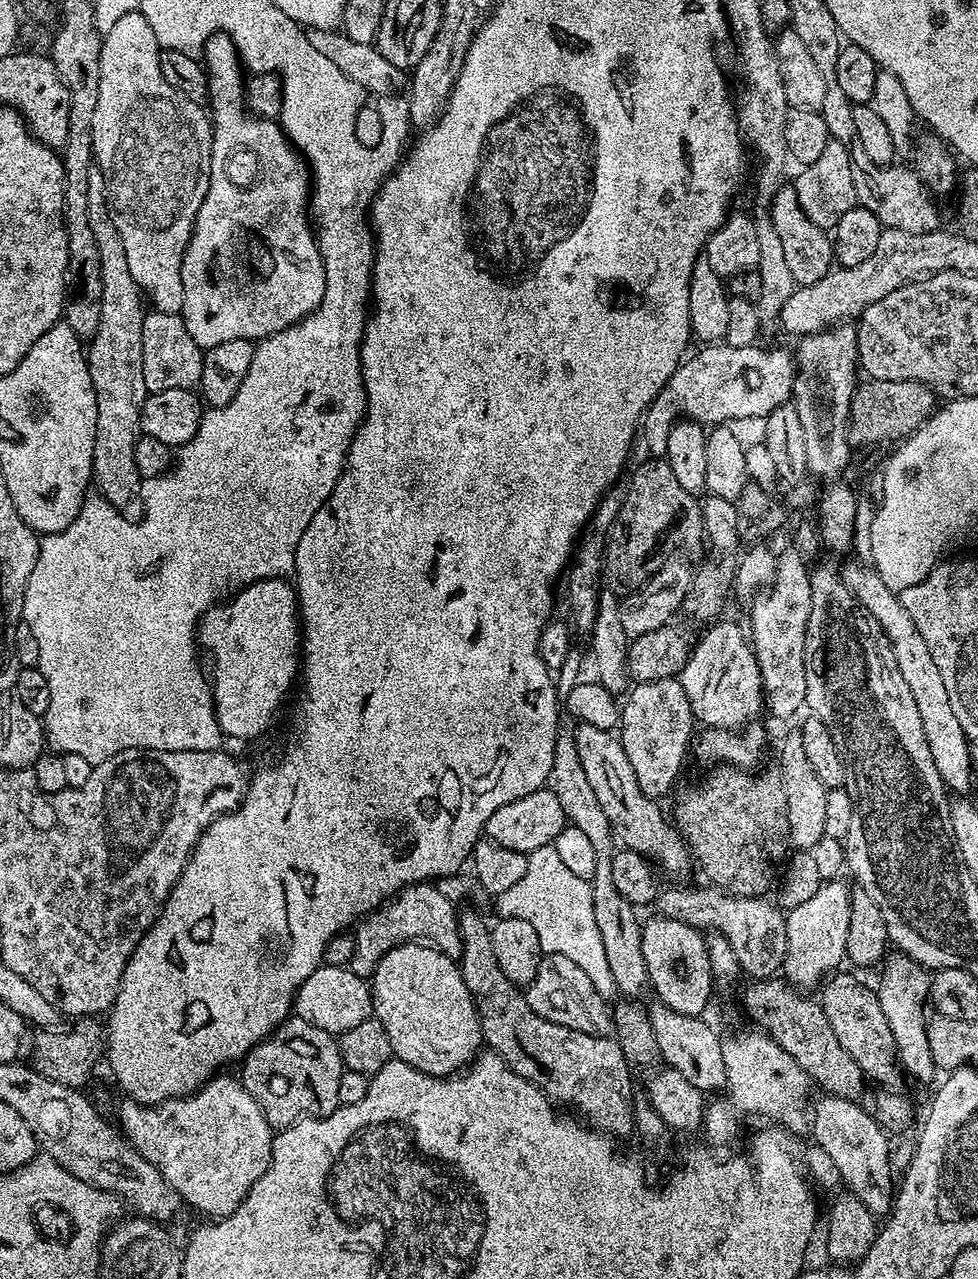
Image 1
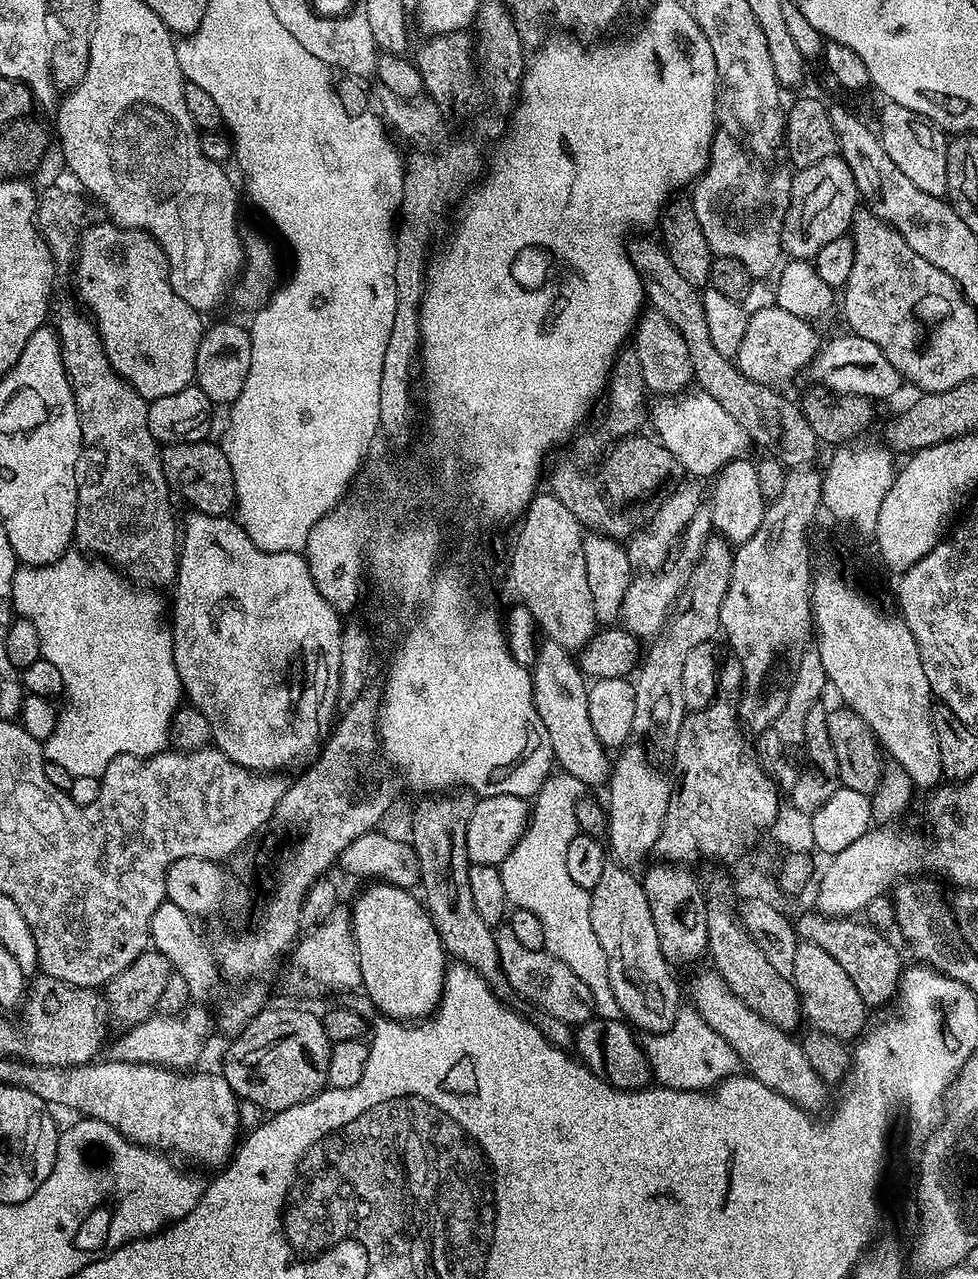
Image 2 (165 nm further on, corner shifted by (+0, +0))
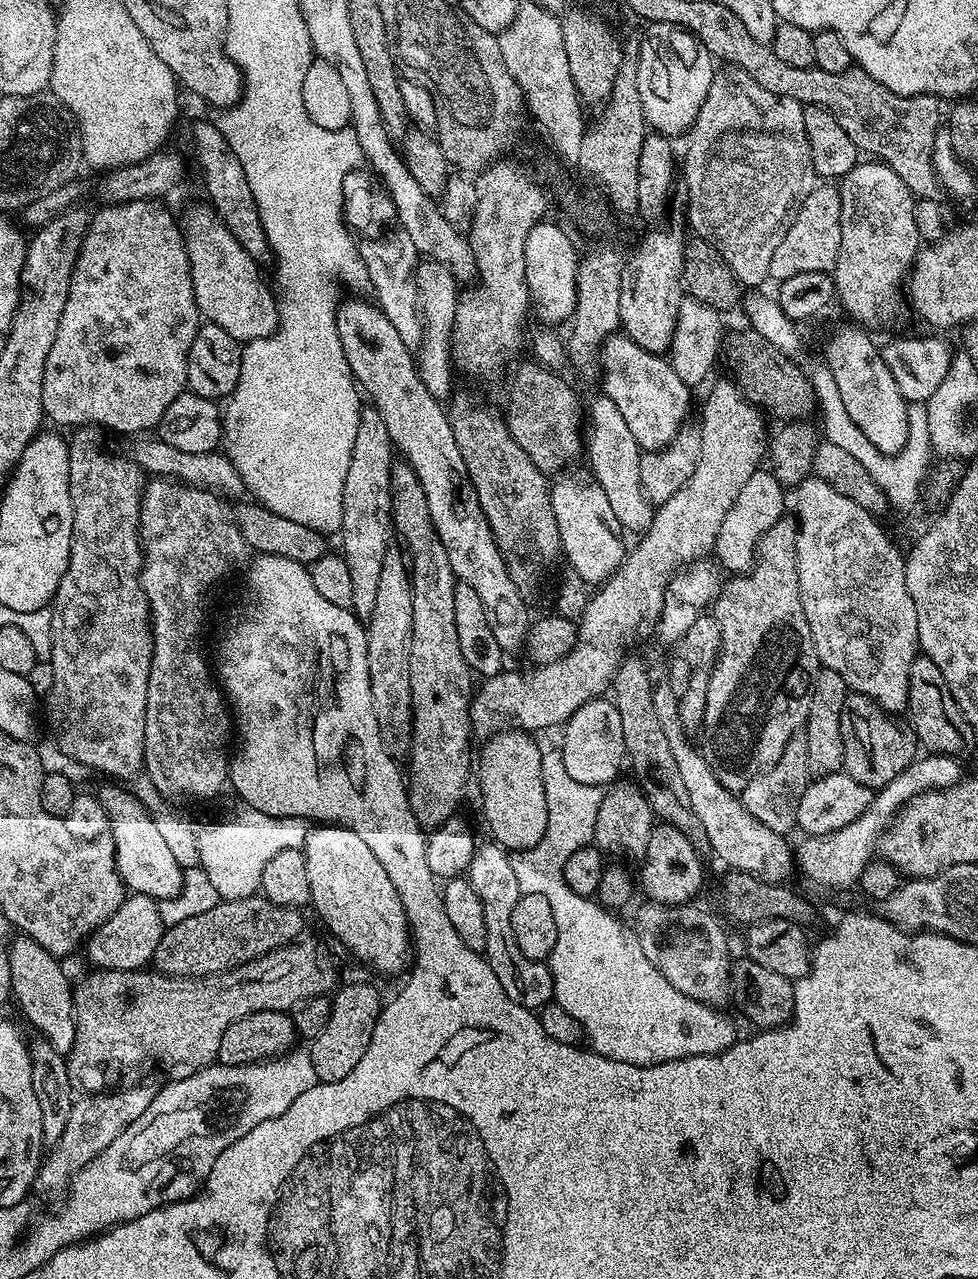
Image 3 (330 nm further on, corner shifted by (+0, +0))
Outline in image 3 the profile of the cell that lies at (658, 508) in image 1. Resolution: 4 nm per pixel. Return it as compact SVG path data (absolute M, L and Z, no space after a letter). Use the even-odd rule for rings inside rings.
M531 362L532 364L520 364L517 363L515 365L516 373L512 376L512 385L508 388L508 416L506 415L506 423L508 425L508 429L510 430L510 434L514 438L514 442L518 442L518 446L522 446L522 450L526 450L526 454L530 458L530 462L534 462L534 466L538 466L538 470L545 474L553 474L552 472L559 473L561 470L559 468L564 468L567 464L572 464L576 459L581 459L582 453L585 451L586 444L582 439L582 400L580 404L580 400L576 397L576 392L571 388L570 385L567 384L566 381L560 377L560 374L557 374L555 371L549 370L539 363Z

